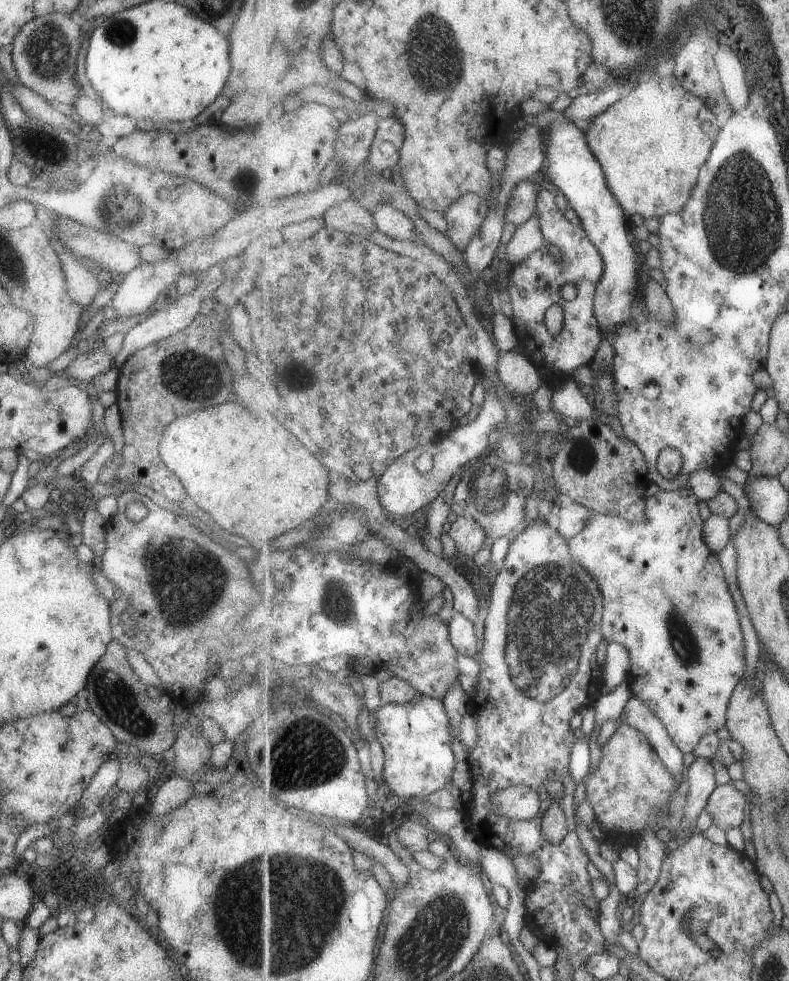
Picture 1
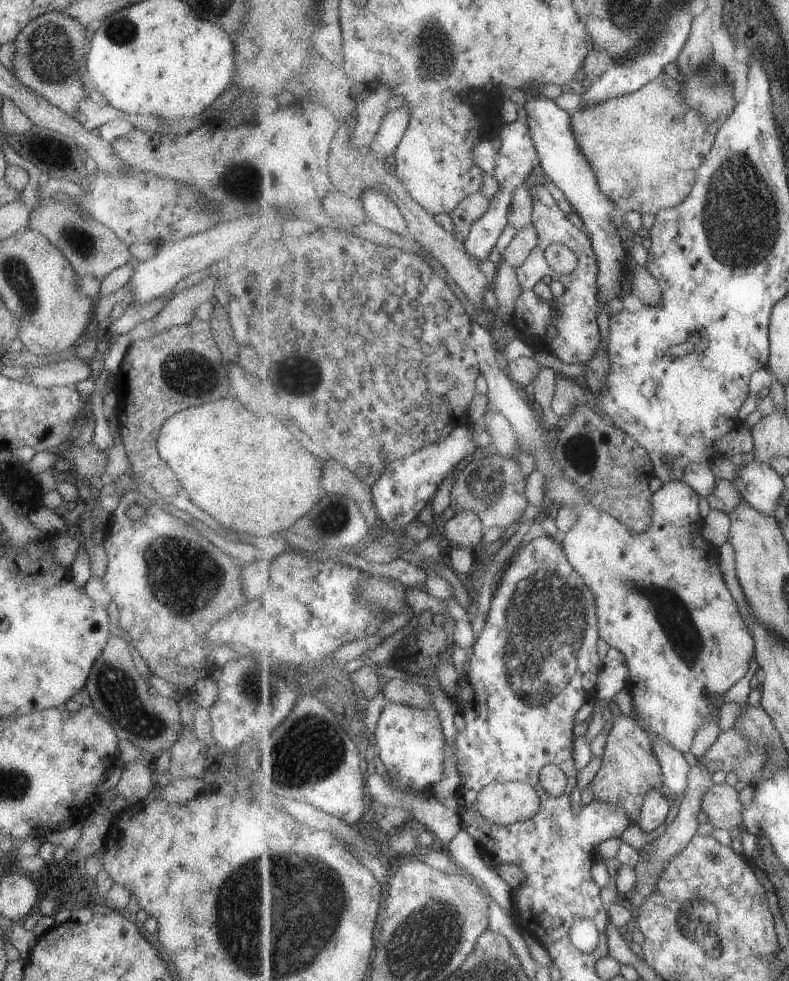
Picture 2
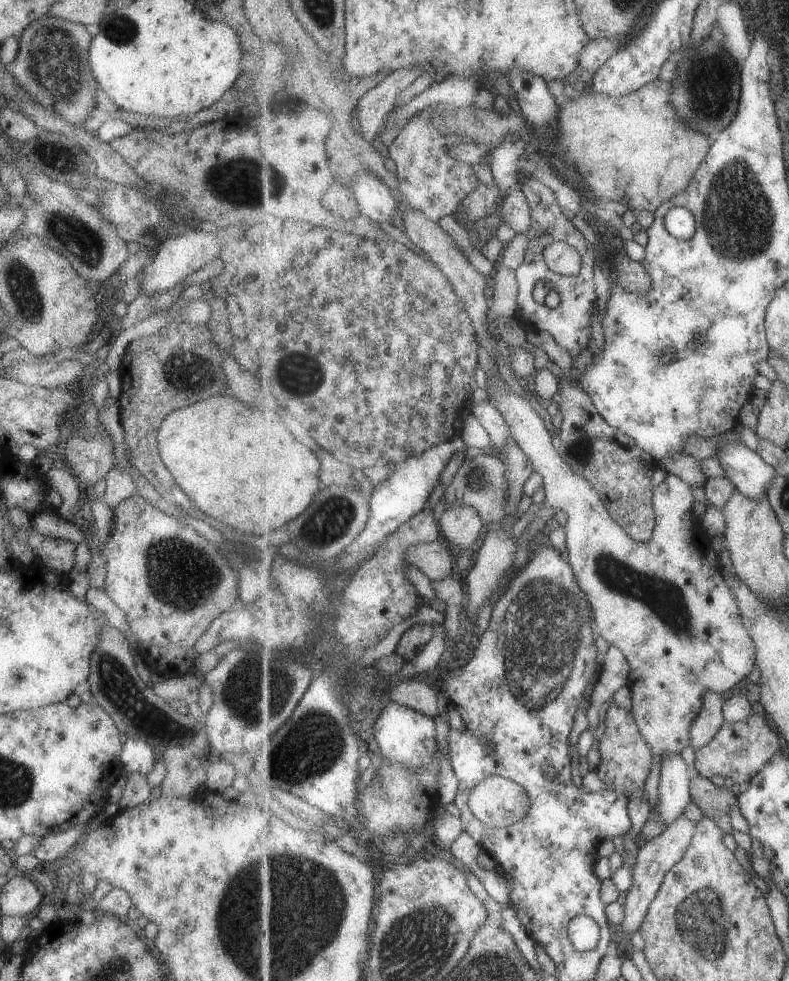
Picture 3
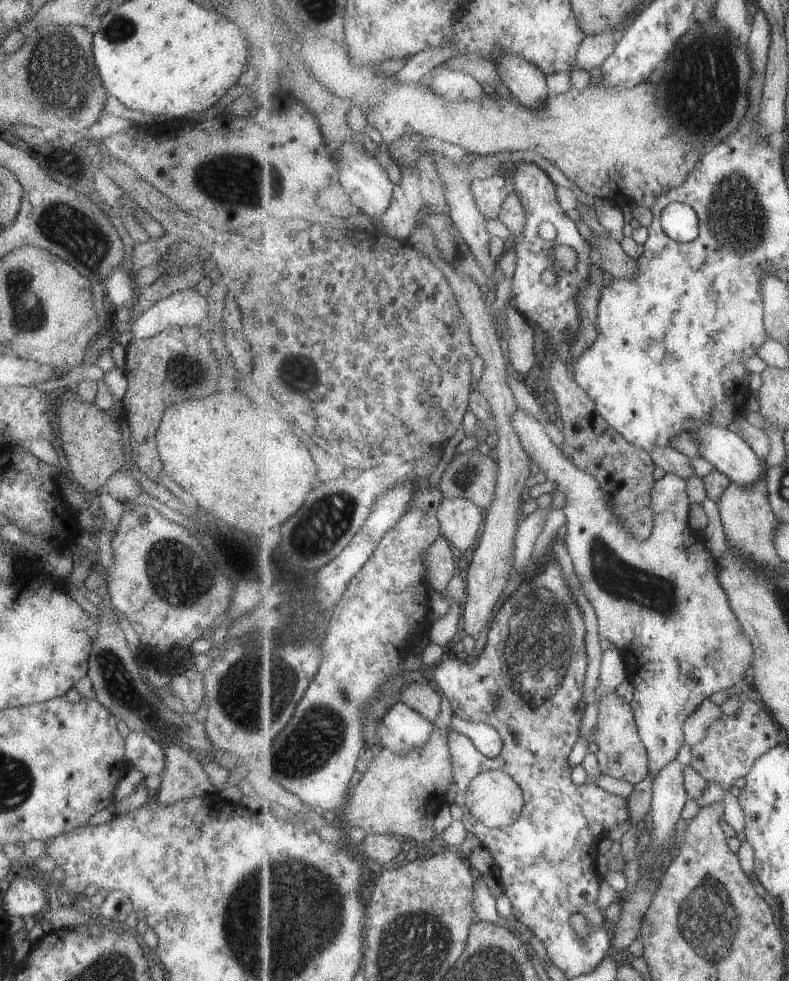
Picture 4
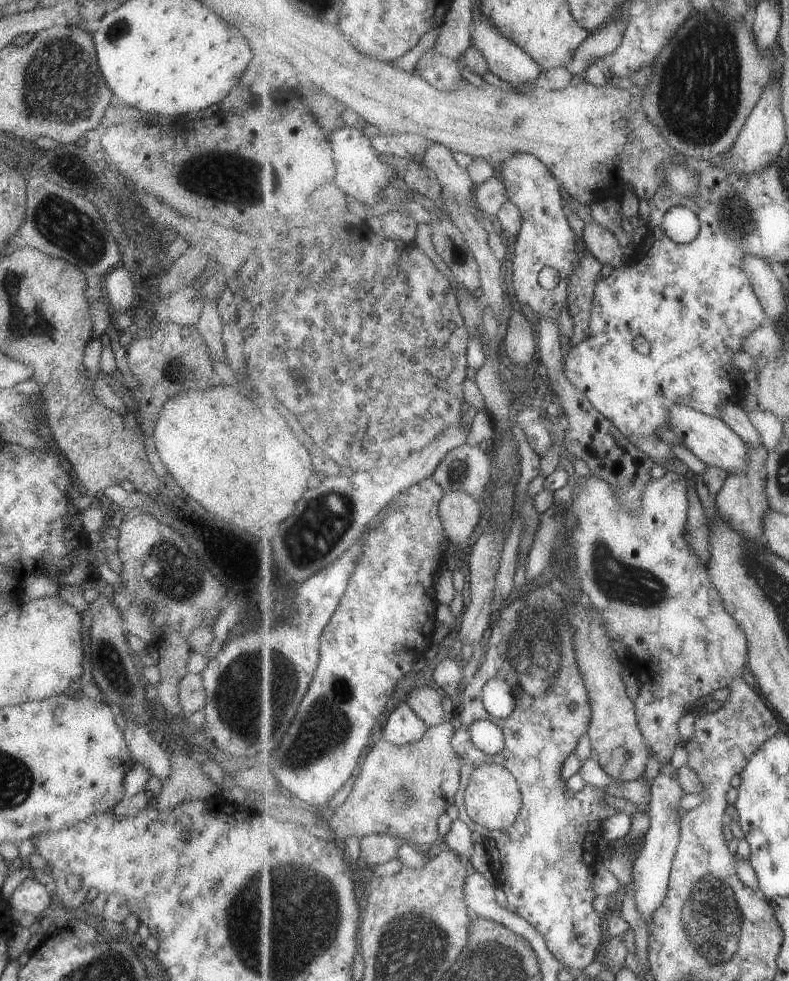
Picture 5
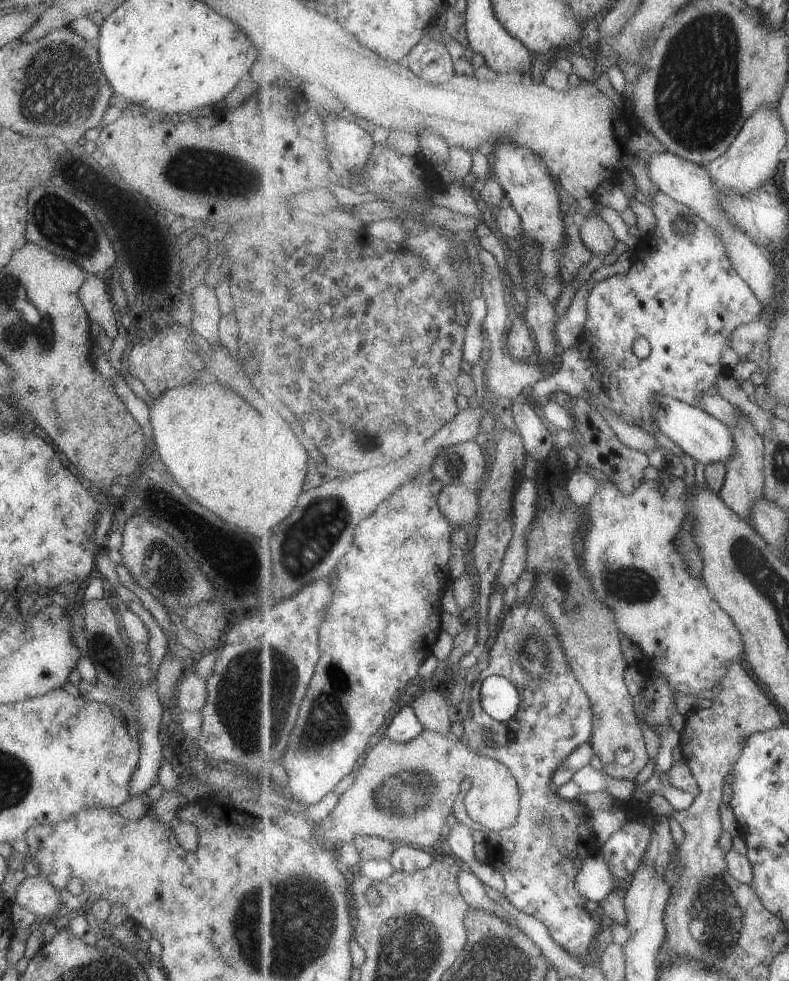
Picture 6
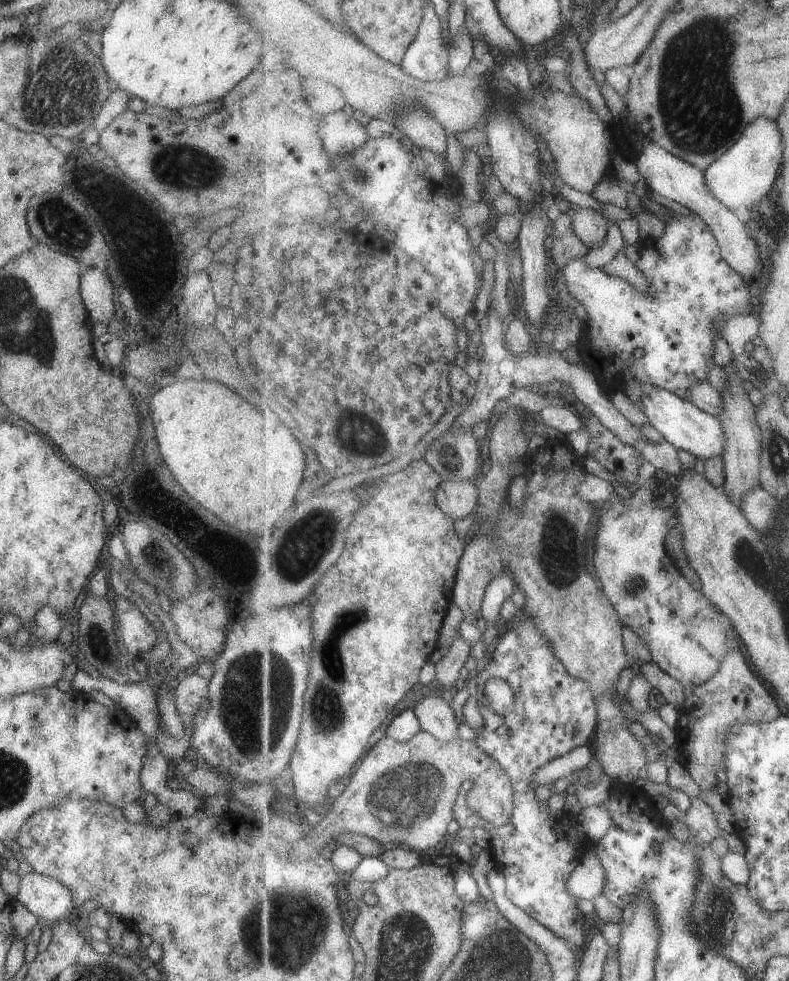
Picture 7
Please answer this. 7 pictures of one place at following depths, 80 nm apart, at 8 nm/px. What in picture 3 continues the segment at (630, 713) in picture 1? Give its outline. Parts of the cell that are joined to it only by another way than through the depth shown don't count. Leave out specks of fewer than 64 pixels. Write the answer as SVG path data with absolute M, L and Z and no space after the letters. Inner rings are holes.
M671 753L663 759L659 785L660 797L655 810L657 810L660 820L665 824L677 820L683 815L683 810L687 808L687 804L692 802L690 784L693 773L694 771L683 760L683 756L680 753Z

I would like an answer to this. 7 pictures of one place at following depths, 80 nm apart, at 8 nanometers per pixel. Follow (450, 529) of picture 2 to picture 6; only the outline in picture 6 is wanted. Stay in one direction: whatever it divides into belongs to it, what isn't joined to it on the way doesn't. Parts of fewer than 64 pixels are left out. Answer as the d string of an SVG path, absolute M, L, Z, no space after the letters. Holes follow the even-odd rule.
M465 483L444 485L440 492L440 509L450 520L452 528L467 530L475 520L480 509L478 495L477 489L469 488Z

